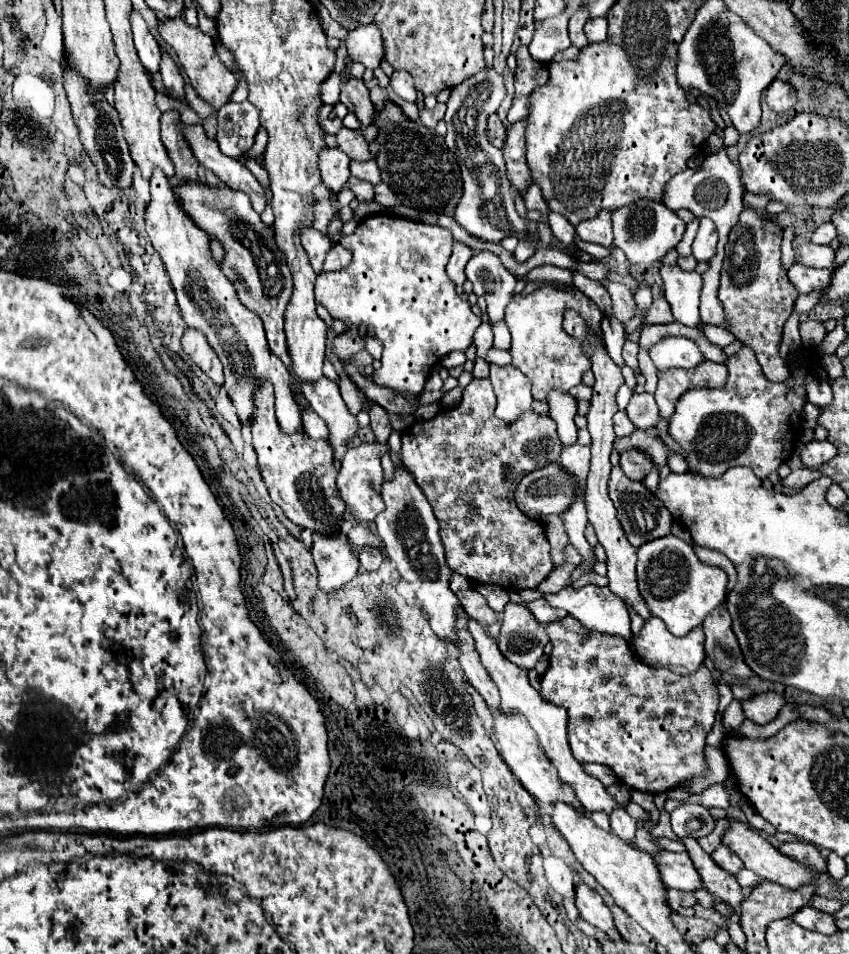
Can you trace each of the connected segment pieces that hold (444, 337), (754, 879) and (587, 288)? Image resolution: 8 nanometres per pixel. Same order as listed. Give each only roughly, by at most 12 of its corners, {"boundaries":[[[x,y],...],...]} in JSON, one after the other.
{"boundaries":[[[378,213],[316,301],[382,341],[374,383],[418,395],[480,317],[438,225]],[[752,871],[736,875],[742,887],[756,887],[760,877]],[[572,271],[574,287],[590,297],[604,315],[612,315],[612,303],[602,283]]]}

